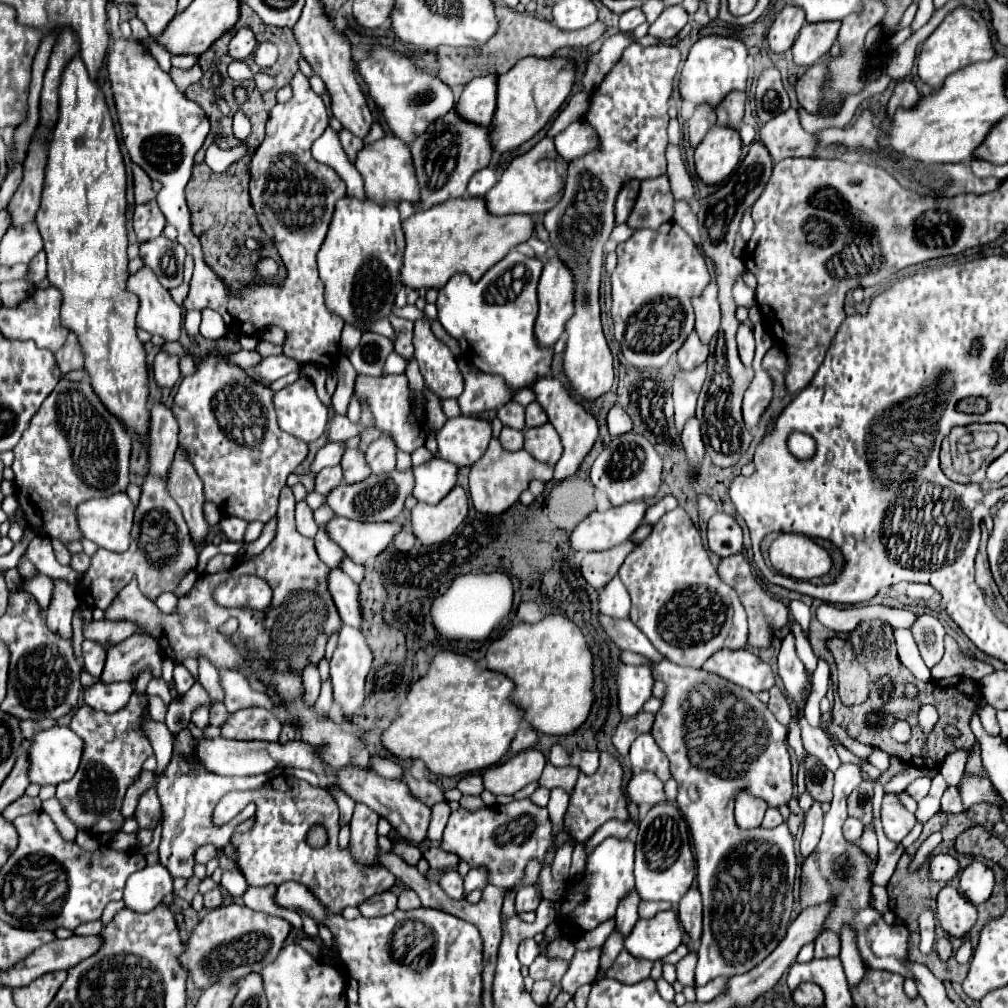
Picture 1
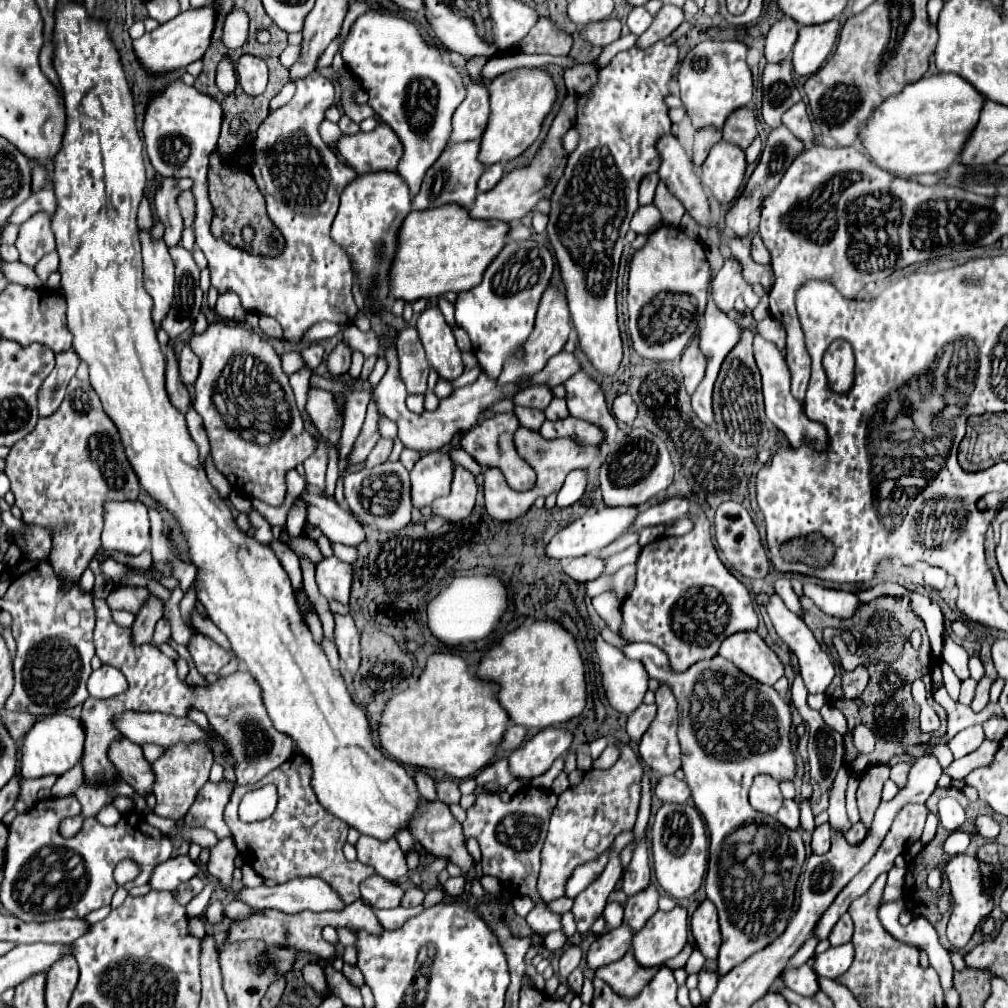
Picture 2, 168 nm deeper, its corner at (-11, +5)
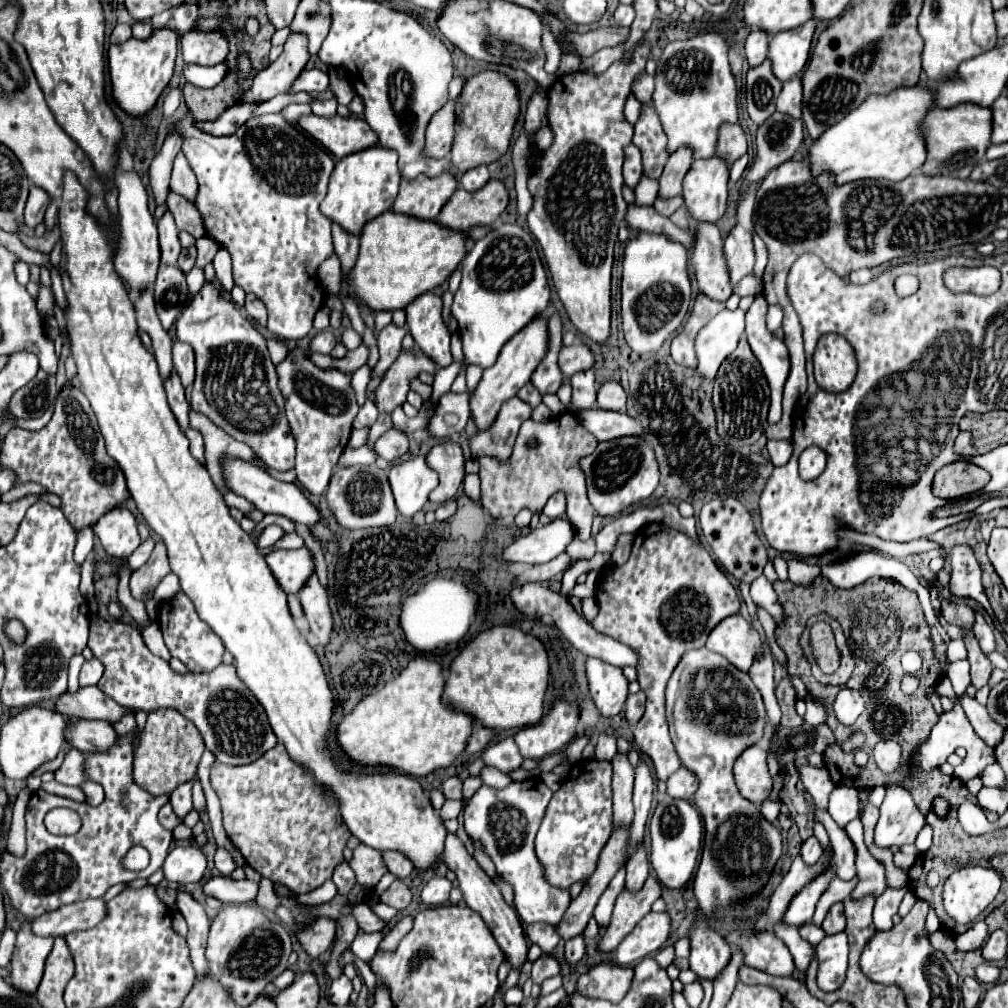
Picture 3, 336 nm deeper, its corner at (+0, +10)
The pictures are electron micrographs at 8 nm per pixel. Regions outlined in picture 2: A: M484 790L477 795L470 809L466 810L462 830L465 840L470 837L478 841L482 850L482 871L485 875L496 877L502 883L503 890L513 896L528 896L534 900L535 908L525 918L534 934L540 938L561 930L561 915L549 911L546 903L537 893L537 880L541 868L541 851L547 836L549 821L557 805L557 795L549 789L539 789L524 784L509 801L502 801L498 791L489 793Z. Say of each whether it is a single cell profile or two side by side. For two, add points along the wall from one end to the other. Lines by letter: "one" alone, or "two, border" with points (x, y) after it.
A: one

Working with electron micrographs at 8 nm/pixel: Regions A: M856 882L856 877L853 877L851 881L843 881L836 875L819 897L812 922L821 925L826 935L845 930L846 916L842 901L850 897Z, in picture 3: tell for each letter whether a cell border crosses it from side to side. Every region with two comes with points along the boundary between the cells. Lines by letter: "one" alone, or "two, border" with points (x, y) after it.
A: two, border (841, 901), (833, 903), (828, 908), (821, 924)

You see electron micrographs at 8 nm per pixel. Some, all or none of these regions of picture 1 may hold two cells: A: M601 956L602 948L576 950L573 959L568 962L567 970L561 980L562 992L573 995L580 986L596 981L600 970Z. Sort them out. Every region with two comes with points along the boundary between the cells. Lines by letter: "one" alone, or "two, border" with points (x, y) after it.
A: one

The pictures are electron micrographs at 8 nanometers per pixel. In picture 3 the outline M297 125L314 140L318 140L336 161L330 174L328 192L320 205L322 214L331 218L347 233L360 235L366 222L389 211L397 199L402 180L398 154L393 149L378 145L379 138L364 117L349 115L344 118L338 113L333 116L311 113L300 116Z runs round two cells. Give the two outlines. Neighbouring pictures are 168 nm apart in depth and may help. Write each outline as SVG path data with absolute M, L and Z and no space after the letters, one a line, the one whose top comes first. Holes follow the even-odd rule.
M311 113L300 116L297 125L314 140L318 140L335 160L379 143L375 131L367 125L364 117L349 115L344 118L338 113L333 116Z
M376 145L335 161L335 167L330 174L328 192L320 205L321 212L347 233L360 235L366 222L389 211L397 199L402 180L398 154L393 149Z

